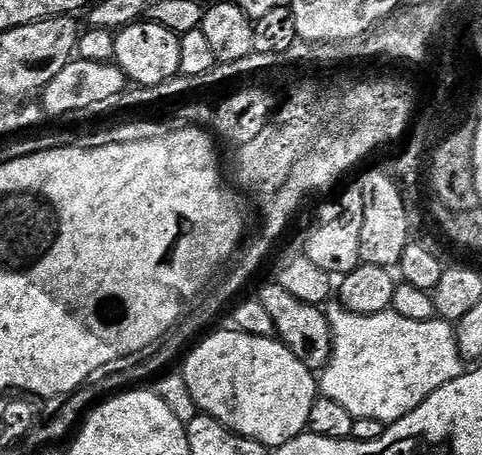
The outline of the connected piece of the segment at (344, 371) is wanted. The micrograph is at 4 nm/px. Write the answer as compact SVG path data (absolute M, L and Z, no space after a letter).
M340 304L333 305L327 310L329 323L333 325L333 351L331 360L320 371L319 390L324 397L347 408L354 420L379 420L386 424L398 422L403 416L415 412L415 408L443 388L443 384L462 374L463 359L454 323L443 322L436 316L430 322L407 320L392 308L382 314L356 314Z

